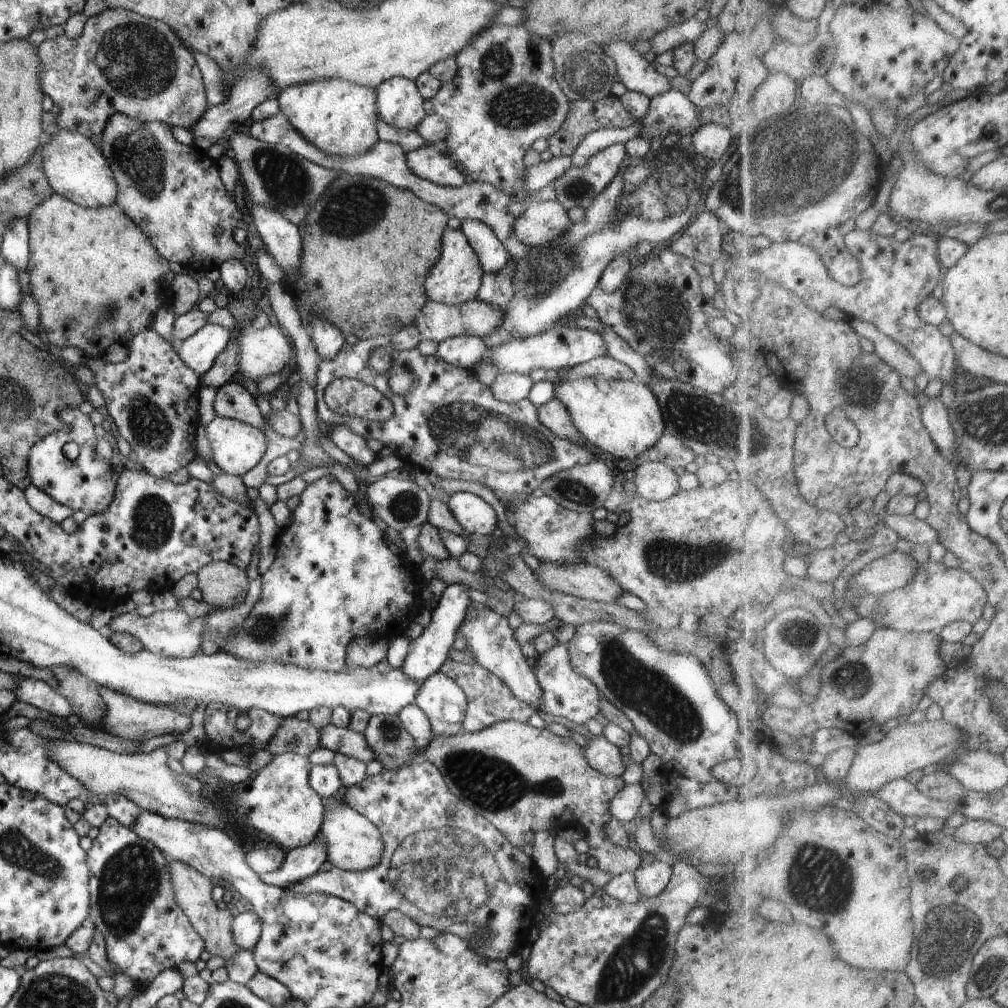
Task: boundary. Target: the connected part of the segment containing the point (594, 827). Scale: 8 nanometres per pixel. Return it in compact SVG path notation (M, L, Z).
M500 721L494 723L491 727L486 727L484 730L474 731L473 733L458 732L453 735L442 736L438 735L434 737L432 734L431 740L427 743L427 746L421 749L420 752L423 760L430 761L434 766L438 767L442 778L445 779L445 783L448 785L450 792L457 796L467 807L470 807L474 813L479 814L486 818L487 821L492 823L498 831L500 831L507 839L508 842L514 846L514 848L522 849L526 844L532 844L535 834L538 831L560 831L566 829L570 824L578 826L584 833L584 838L587 840L589 851L587 854L592 856L596 860L596 868L602 872L613 876L622 874L623 872L635 872L642 863L640 856L636 852L632 851L630 847L614 846L612 842L608 841L604 834L605 824L608 823L613 816L609 811L609 804L612 798L616 796L616 793L625 785L622 777L614 778L603 775L601 772L594 770L589 763L585 755L585 748L580 747L571 737L561 737L554 735L548 729L539 729L532 727L528 723L521 723L518 721Z

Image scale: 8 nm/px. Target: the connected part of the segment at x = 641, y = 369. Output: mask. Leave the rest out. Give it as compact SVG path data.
M604 327L600 332L607 346L607 354L618 362L627 364L634 372L637 381L649 384L654 370L647 364L646 359L631 348L627 342L618 336L612 329Z

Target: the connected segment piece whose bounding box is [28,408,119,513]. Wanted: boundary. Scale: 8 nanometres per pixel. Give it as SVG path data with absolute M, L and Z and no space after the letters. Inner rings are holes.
M64 409L61 419L70 426L70 430L60 430L47 434L39 440L28 455L28 470L31 484L43 490L56 502L70 507L73 511L93 510L105 511L113 499L115 482L119 475L112 470L110 462L96 453L97 439L94 434L94 424L90 417L80 409ZM76 442L79 446L79 456L70 460L64 455L64 444Z

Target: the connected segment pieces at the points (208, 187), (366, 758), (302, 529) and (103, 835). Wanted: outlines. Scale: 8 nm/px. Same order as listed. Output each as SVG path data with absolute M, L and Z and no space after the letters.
M111 115L100 143L101 153L110 163L117 182L117 204L151 241L158 254L169 263L178 262L189 270L216 270L222 260L240 258L244 254L242 238L244 226L242 212L234 202L234 196L220 179L218 160L211 158L205 150L189 147L176 141L170 126L160 121L142 124L126 115Z
M332 722L319 730L319 743L322 748L367 763L377 760L375 754L368 748L363 734L354 732L348 727L336 726Z
M330 474L326 477L318 478L318 480L308 483L306 488L299 494L298 506L292 511L291 523L288 528L281 529L278 533L278 548L276 548L276 556L268 571L261 577L262 592L260 598L254 603L252 610L244 619L241 625L235 628L237 638L227 641L222 650L225 653L233 654L236 658L249 660L252 662L277 662L283 665L296 665L308 669L320 669L325 671L340 671L346 666L346 649L348 643L354 638L364 637L365 639L384 638L391 639L397 635L403 634L410 623L421 609L419 592L426 578L421 574L419 566L410 562L410 566L415 568L418 575L413 575L404 563L404 559L390 550L390 546L386 543L387 536L384 531L374 523L372 518L360 512L358 502L355 496L352 496L340 481Z
M109 816L87 850L87 863L90 869L91 898L88 924L105 936L109 962L114 962L118 968L124 970L135 982L135 986L146 990L150 982L166 968L176 967L180 962L196 962L200 959L200 954L205 950L205 942L177 903L169 871L171 862L165 853L152 842L141 839L130 827L125 827Z

